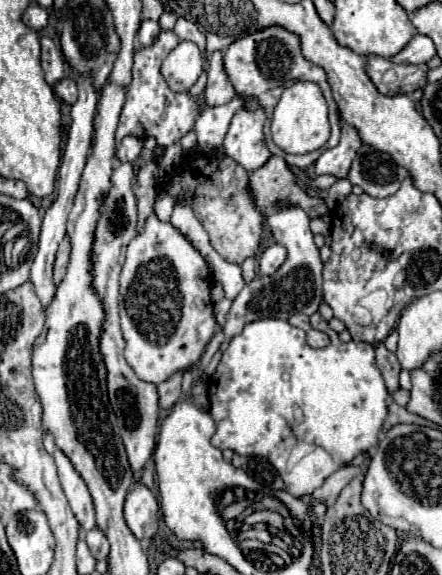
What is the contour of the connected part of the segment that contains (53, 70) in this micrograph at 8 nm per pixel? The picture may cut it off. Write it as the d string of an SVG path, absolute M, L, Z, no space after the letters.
M41 37L41 67L45 71L45 81L51 87L55 85L55 81L63 77L63 71L65 71L63 53L49 37Z

